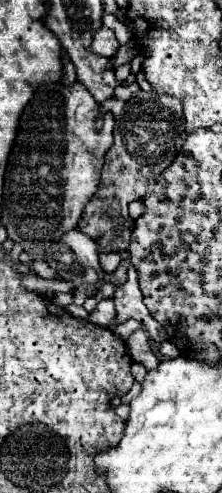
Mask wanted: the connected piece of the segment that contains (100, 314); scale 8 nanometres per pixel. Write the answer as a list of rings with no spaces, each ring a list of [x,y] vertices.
[[[108,298],[108,300],[100,300],[100,304],[96,306],[96,310],[90,314],[90,322],[92,324],[98,324],[98,326],[112,326],[114,324],[114,316],[116,316],[116,310],[114,310],[114,300]]]

